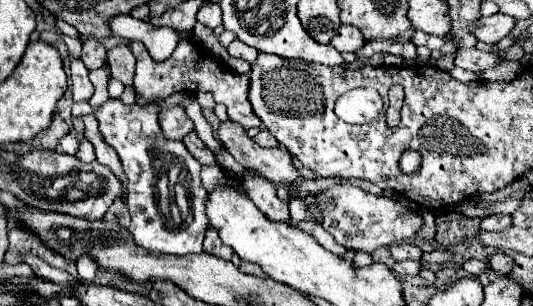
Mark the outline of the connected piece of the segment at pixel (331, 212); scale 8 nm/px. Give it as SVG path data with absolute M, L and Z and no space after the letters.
M337 184L331 190L317 194L315 202L321 206L323 228L349 250L373 252L381 246L391 246L415 236L423 226L423 218L411 208L405 208L401 202L385 196L373 196L353 184Z

